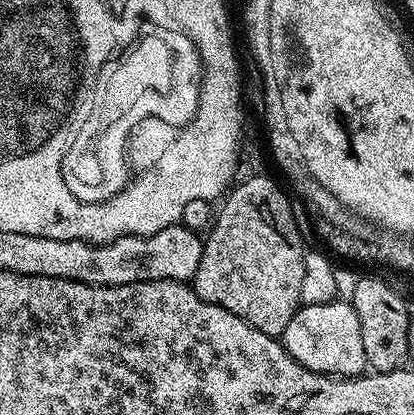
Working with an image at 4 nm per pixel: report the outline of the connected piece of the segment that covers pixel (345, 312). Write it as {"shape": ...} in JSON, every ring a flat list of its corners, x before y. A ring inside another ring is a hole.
{"shape":[[343,298,323,305,302,305,293,314,289,326,285,326,281,343,294,360,314,372,330,376,361,376,369,368,365,345,361,343,361,322,357,320,357,310,353,310,350,302]]}

